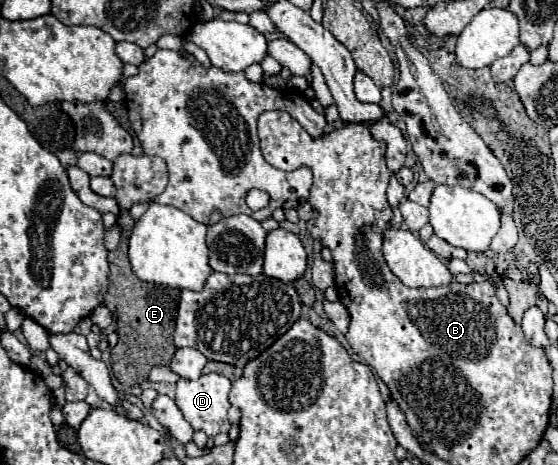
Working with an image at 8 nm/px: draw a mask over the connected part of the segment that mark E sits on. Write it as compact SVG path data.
M121 211L117 217L121 227L121 243L115 251L109 251L109 289L105 295L105 305L117 317L117 333L119 343L111 349L111 369L117 381L123 387L139 385L149 377L149 371L155 365L169 365L177 347L173 347L173 331L175 331L175 317L179 305L179 291L171 287L151 285L139 281L133 275L127 259L129 235L133 229L133 219L129 211Z

